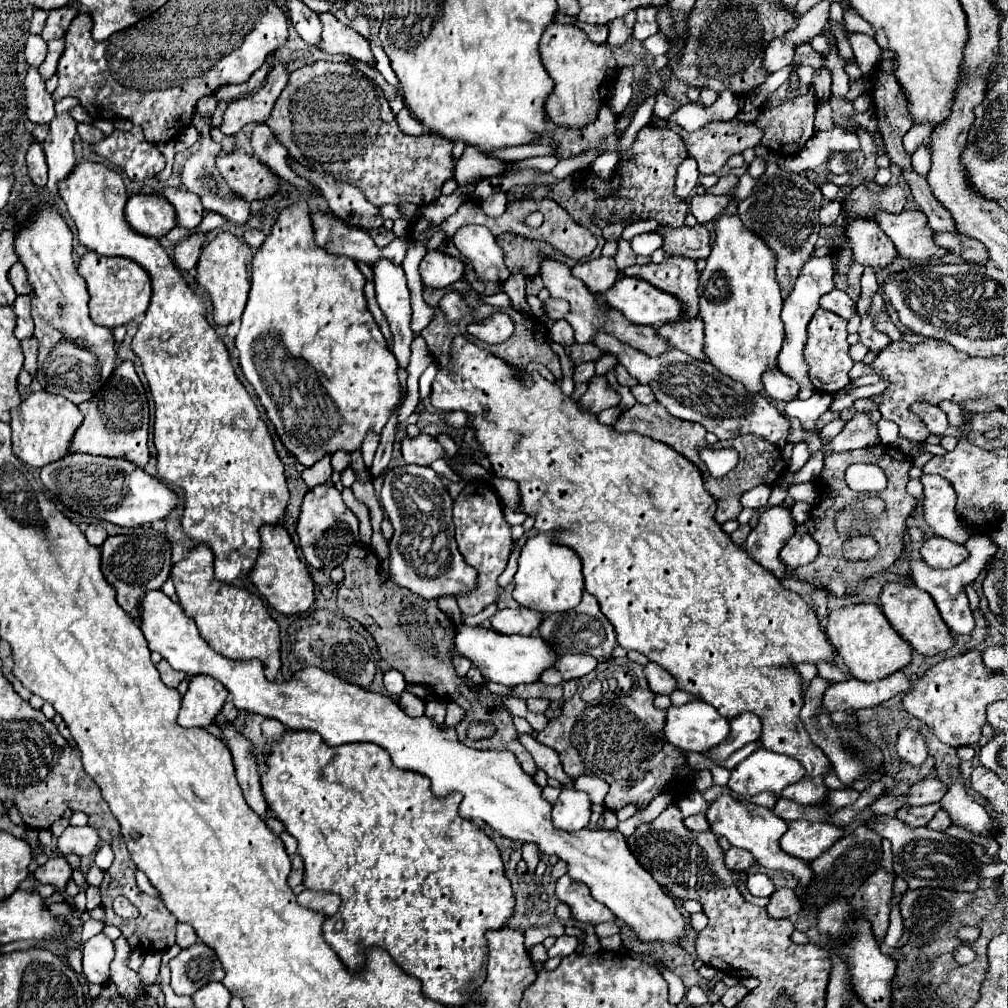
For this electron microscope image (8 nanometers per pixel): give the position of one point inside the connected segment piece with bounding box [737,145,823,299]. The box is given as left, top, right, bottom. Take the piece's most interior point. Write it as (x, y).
(783, 210)

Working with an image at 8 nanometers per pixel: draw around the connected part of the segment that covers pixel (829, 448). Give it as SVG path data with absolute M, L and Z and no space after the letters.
M863 413L855 415L849 423L845 423L843 431L823 447L825 455L831 453L843 453L843 451L853 451L869 445L879 445L879 435L877 435L877 425L871 423L871 419Z

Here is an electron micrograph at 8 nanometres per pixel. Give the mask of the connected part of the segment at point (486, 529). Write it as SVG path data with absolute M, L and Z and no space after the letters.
M471 481L465 491L457 497L453 507L453 523L455 523L455 539L459 545L461 555L465 561L479 571L479 587L473 595L459 597L459 607L463 615L477 615L489 603L499 599L497 593L497 577L505 571L507 559L511 555L513 539L511 539L511 525L503 517L501 503L495 491L483 481Z

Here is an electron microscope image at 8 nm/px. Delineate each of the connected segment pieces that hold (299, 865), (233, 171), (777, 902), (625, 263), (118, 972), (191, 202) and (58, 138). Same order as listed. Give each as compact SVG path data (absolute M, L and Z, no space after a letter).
M299 855L293 857L293 869L291 869L291 875L289 875L289 885L291 887L297 887L303 883L303 877L305 877L305 869L303 869L303 861Z
M235 149L233 153L219 153L217 167L227 185L247 201L261 201L273 197L279 191L279 177L243 149Z
M779 889L773 893L771 903L767 907L771 917L781 919L781 917L795 917L799 913L799 899L793 889Z
M619 241L619 251L615 255L615 261L617 261L617 267L619 271L631 267L631 265L647 265L651 263L651 257L641 257L641 255L635 255L629 241Z
M123 935L119 939L115 939L113 943L115 943L115 957L111 961L111 983L117 985L121 995L125 995L127 999L133 999L133 997L141 995L141 993L145 993L145 989L139 983L137 973L127 967L131 947L129 947L129 943L127 943L127 939Z
M165 189L163 197L177 209L177 223L185 229L195 229L203 215L205 209L199 201L199 197L195 197L195 193L187 193L183 189Z
M69 113L57 115L51 121L51 131L43 143L43 151L49 165L49 183L47 189L57 193L57 183L69 177L75 169L75 153L73 153L73 135L77 133L77 123Z

